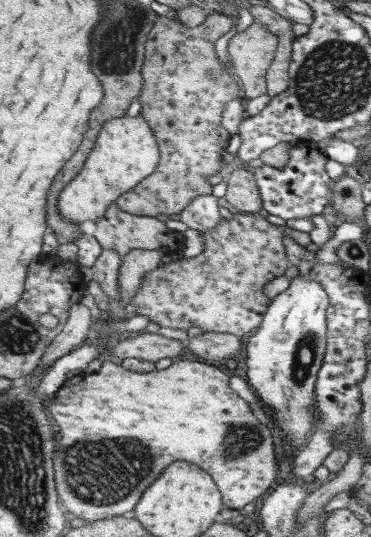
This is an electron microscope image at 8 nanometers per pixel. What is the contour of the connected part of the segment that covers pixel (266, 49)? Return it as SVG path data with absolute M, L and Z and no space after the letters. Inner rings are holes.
M255 21L247 29L231 38L228 52L232 70L238 76L241 88L248 99L260 98L267 93L267 74L277 57L279 44L278 35L272 33L268 26Z

